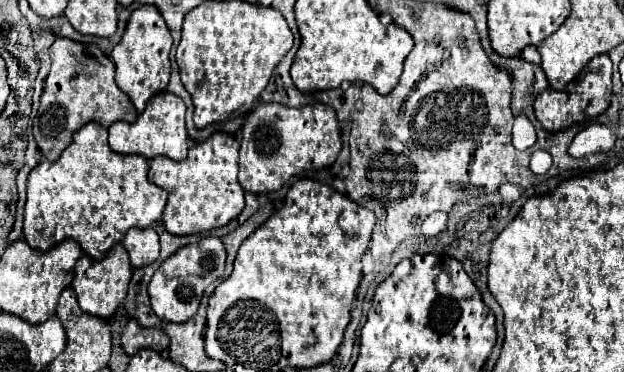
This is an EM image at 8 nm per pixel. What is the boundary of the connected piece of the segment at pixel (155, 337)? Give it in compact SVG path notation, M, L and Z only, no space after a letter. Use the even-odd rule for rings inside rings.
M129 320L121 334L121 346L129 356L135 356L141 348L163 352L169 346L169 336L161 328L143 328L135 320Z

